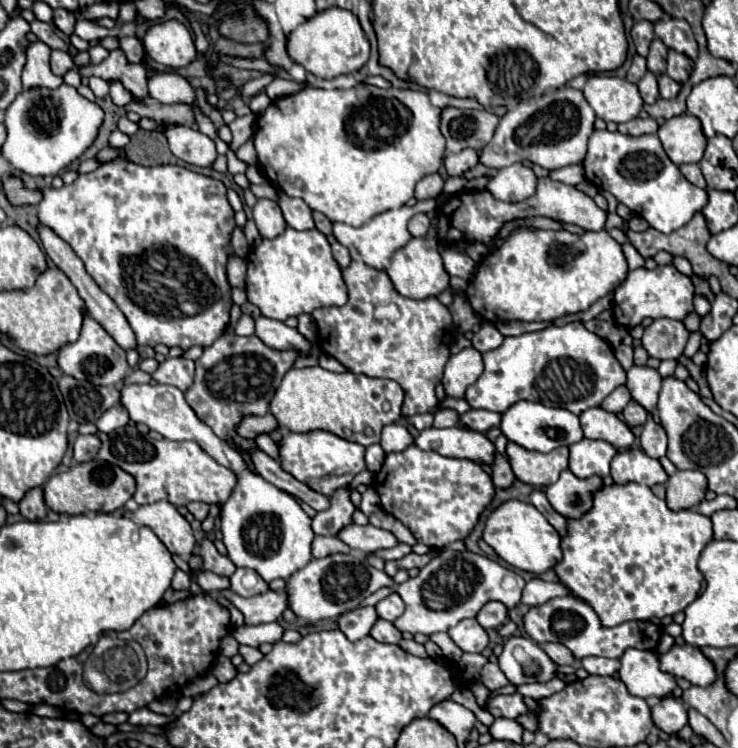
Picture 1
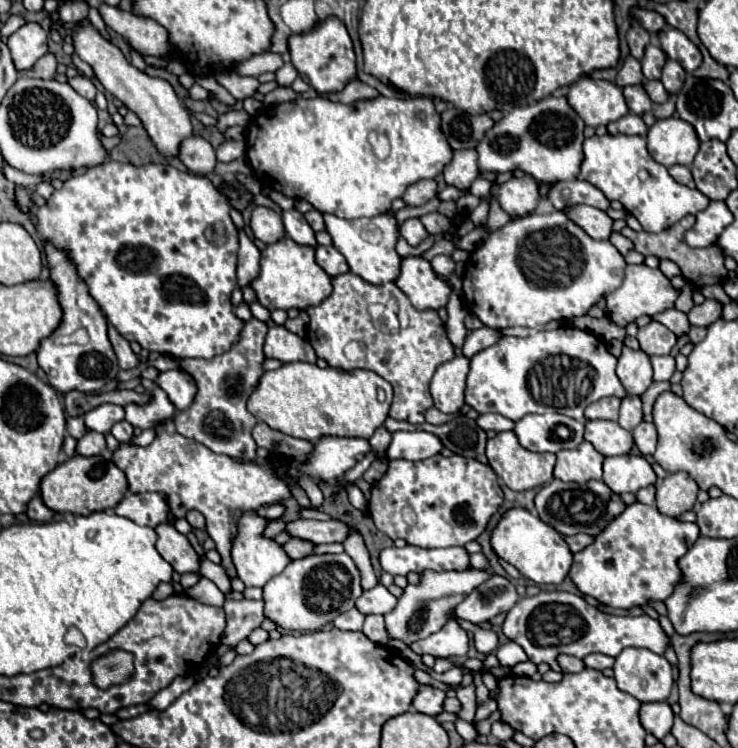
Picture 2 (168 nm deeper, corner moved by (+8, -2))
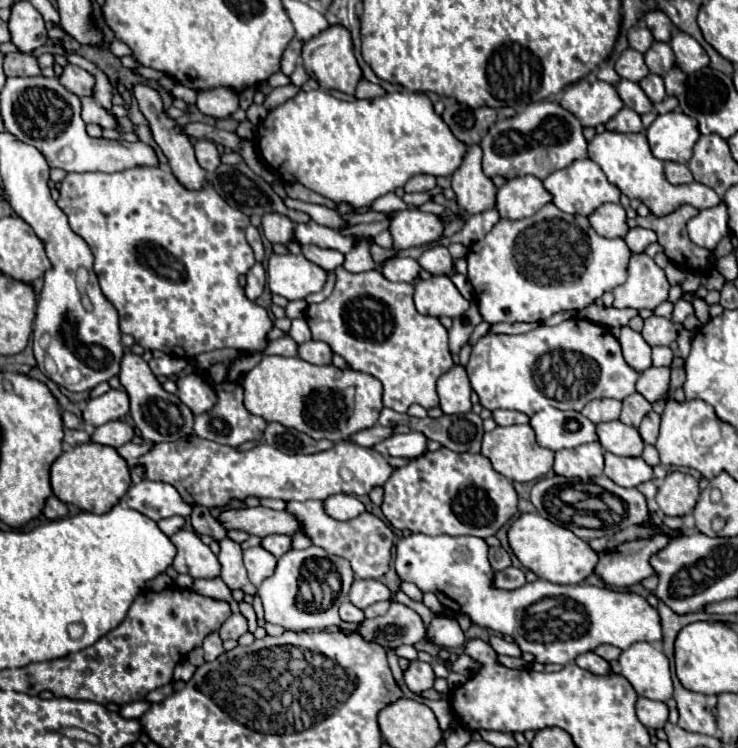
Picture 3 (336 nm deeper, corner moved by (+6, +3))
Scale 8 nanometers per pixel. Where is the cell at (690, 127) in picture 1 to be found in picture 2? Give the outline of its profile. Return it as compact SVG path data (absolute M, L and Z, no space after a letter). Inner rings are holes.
M671 116L657 120L649 128L647 150L653 156L653 160L663 166L691 166L699 150L699 138L695 128L689 126L689 122L681 122L681 118Z

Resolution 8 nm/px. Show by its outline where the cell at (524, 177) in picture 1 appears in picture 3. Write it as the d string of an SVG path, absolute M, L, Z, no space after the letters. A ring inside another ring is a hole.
M533 175L513 177L497 191L497 209L505 219L531 217L549 201L551 195Z

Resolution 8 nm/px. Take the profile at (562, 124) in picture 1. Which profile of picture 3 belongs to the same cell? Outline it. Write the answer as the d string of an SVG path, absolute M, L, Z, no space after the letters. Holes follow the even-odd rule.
M551 99L531 103L521 113L517 113L509 119L497 121L483 137L481 149L483 149L483 173L487 177L501 175L505 179L511 179L517 175L535 175L539 179L545 179L547 175L569 167L577 159L587 159L587 141L583 137L581 121L571 111L563 109L557 101L551 101Z

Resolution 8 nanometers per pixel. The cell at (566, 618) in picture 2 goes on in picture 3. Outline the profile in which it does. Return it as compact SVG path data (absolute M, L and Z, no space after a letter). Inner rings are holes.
M421 533L407 535L399 539L399 543L395 545L395 569L399 579L415 583L421 591L435 593L443 607L455 613L469 615L473 625L481 625L497 633L511 635L515 643L519 643L521 651L533 653L535 659L543 665L545 663L567 665L579 653L593 651L603 643L619 649L627 649L637 641L659 643L663 639L659 611L653 609L641 595L635 595L635 593L619 593L619 591L593 587L593 585L557 585L545 579L539 579L539 583L525 583L515 591L491 589L489 583L493 577L493 569L487 561L487 549L489 549L487 543L479 537L447 537L447 535L429 537Z

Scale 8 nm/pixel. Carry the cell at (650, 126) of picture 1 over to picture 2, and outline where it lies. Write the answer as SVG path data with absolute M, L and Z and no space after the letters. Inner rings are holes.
M629 112L629 114L625 114L621 120L608 124L607 131L612 135L621 133L645 136L645 134L647 134L647 126L645 126L645 122L641 120L641 116L637 116L637 114L631 114L631 112Z

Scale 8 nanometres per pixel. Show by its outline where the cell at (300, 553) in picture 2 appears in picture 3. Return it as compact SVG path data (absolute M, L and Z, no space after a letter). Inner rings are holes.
M267 535L267 537L263 537L261 545L269 553L273 553L275 557L281 557L283 553L287 553L291 549L291 537L287 537L287 535Z

